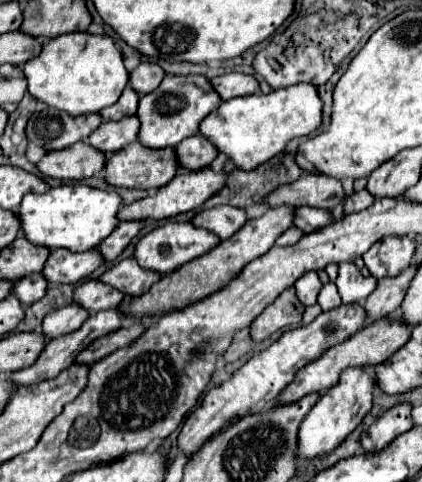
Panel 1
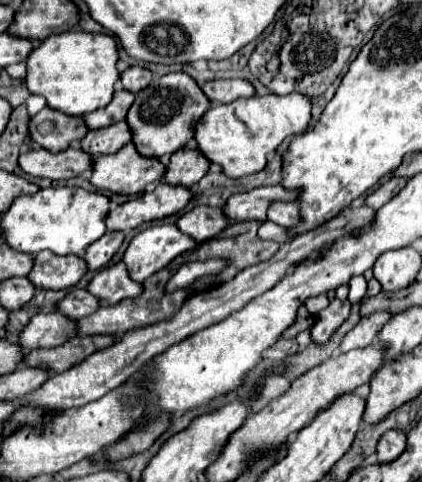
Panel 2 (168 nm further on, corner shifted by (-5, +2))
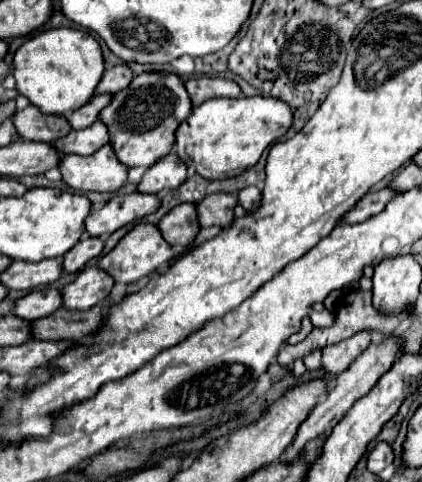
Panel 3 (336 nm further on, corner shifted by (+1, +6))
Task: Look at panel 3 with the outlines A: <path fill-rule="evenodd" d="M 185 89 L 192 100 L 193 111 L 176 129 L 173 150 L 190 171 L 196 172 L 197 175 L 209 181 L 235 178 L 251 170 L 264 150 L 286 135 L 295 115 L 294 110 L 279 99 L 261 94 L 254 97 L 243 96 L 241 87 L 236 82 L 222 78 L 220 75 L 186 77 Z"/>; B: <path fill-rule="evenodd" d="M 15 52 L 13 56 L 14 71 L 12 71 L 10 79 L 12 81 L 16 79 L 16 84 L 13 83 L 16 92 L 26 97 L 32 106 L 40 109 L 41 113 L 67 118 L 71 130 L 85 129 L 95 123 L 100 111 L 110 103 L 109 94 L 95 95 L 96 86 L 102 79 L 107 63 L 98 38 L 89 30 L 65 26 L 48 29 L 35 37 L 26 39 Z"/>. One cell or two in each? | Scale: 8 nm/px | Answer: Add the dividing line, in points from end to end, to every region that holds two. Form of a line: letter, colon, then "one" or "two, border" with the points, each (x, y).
A: two, border (242, 96), (212, 96), (193, 108)
B: two, border (95, 95), (86, 104), (77, 108), (67, 117)

